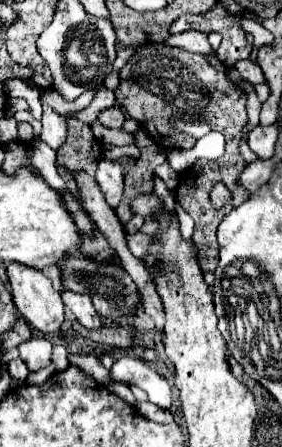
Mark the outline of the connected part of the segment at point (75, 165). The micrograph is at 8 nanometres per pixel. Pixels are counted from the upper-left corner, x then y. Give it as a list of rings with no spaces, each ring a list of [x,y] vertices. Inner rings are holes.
[[[69,119],[67,127],[67,141],[57,149],[57,163],[63,165],[71,177],[77,171],[85,171],[87,175],[95,177],[95,167],[103,157],[103,147],[95,139],[91,125],[79,119]]]

